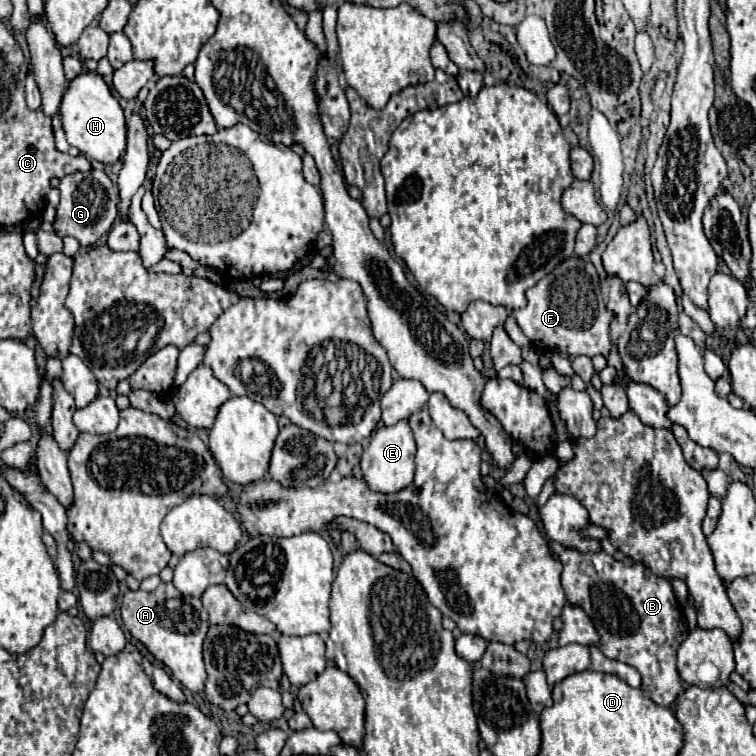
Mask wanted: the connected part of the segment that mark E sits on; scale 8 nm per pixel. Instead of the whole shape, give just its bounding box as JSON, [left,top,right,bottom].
[360,420,416,494]

